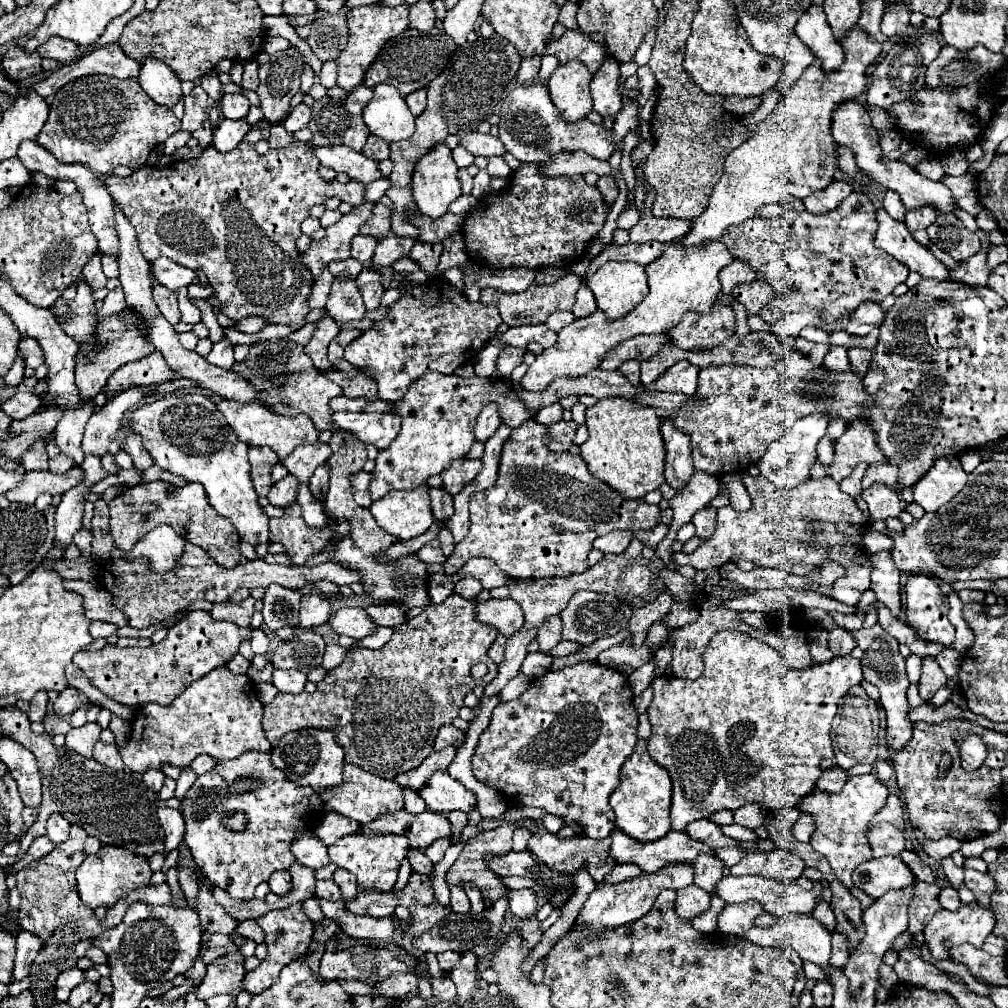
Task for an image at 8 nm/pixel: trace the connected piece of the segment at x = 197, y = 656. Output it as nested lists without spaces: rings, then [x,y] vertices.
[[[195,610],[189,612],[179,624],[167,630],[167,638],[159,644],[147,648],[119,648],[107,644],[103,650],[81,650],[73,656],[73,664],[85,672],[85,676],[119,704],[131,708],[145,706],[147,702],[157,702],[169,706],[191,682],[207,674],[209,670],[227,664],[235,656],[241,640],[251,636],[251,628],[239,628],[231,622],[217,622],[209,612]]]

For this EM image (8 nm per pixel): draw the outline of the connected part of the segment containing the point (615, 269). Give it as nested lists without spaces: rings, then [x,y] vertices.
[[[605,262],[587,286],[609,320],[627,316],[649,292],[645,268],[635,262]]]

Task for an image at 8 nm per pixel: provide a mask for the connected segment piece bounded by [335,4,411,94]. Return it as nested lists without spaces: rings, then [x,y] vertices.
[[[369,4],[369,6],[355,6],[349,10],[347,24],[349,24],[349,40],[341,56],[337,56],[337,86],[345,92],[353,92],[353,88],[363,84],[365,72],[369,70],[369,64],[373,64],[377,52],[383,48],[387,40],[393,36],[399,36],[409,28],[409,4],[401,6],[381,6],[381,4]]]

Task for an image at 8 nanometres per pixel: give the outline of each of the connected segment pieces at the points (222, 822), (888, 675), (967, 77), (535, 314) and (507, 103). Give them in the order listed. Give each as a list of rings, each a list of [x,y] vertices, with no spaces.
[[[245,752],[235,760],[217,762],[211,772],[195,780],[195,784],[181,800],[179,810],[185,820],[183,842],[191,850],[199,870],[205,872],[213,884],[221,886],[237,900],[249,900],[253,898],[257,884],[267,882],[273,872],[289,870],[295,864],[295,856],[291,852],[293,836],[311,830],[313,824],[317,824],[317,816],[323,816],[325,812],[337,812],[365,826],[377,820],[377,816],[385,816],[385,812],[399,812],[403,808],[403,794],[395,780],[373,776],[363,768],[357,768],[357,764],[349,762],[345,764],[343,776],[345,778],[339,786],[327,788],[325,792],[315,792],[309,786],[291,784],[285,772],[273,768],[269,752]]]
[[[873,626],[869,630],[855,630],[851,632],[853,640],[857,642],[857,646],[863,650],[863,678],[871,684],[875,684],[879,688],[881,694],[881,704],[887,712],[887,746],[889,748],[903,748],[905,742],[911,738],[911,720],[909,720],[909,704],[907,704],[907,674],[905,674],[905,660],[899,654],[899,642],[893,640],[893,636],[889,636],[881,626]]]
[[[945,46],[939,56],[927,66],[925,82],[929,88],[953,92],[975,82],[987,72],[997,72],[1005,66],[1005,56],[989,52],[985,46],[975,46],[969,52]]]
[[[565,272],[565,276],[561,276],[561,280],[557,280],[551,286],[529,286],[525,292],[519,294],[507,294],[507,292],[497,292],[497,290],[483,290],[481,292],[481,304],[483,306],[497,306],[503,322],[507,322],[509,326],[523,326],[523,324],[543,324],[553,312],[559,310],[571,310],[573,302],[563,302],[565,298],[575,296],[579,288],[579,280],[577,276],[573,276],[573,272]]]
[[[545,84],[517,86],[503,98],[501,104],[503,108],[499,112],[499,138],[505,144],[507,152],[511,152],[521,162],[545,162],[549,156],[555,156],[557,152],[575,150],[583,150],[595,158],[607,160],[613,152],[613,132],[605,132],[601,124],[591,124],[587,118],[575,124],[565,122],[553,106]]]

